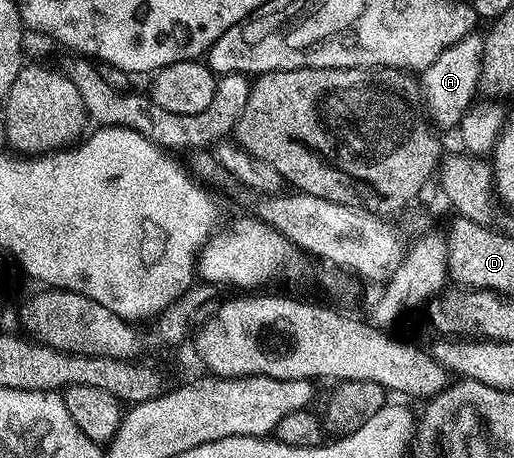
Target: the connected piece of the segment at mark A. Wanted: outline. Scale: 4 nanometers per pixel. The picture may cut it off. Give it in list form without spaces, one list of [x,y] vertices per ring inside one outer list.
[[[479,32],[467,34],[457,40],[457,44],[445,48],[445,52],[441,52],[441,56],[437,56],[437,60],[429,64],[429,68],[421,71],[421,94],[431,120],[440,131],[447,130],[450,126],[451,129],[458,127],[463,115],[476,101],[475,90],[480,89],[479,77],[483,67],[484,39],[484,35],[479,35]]]

